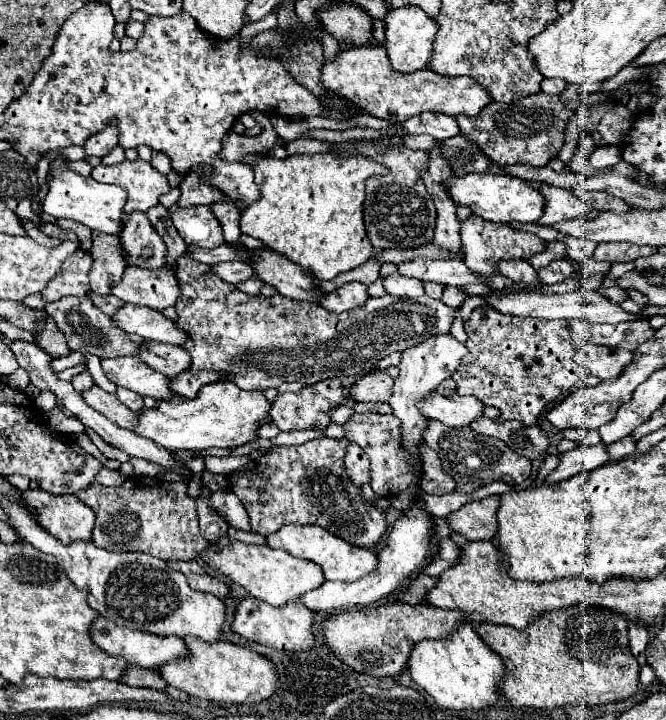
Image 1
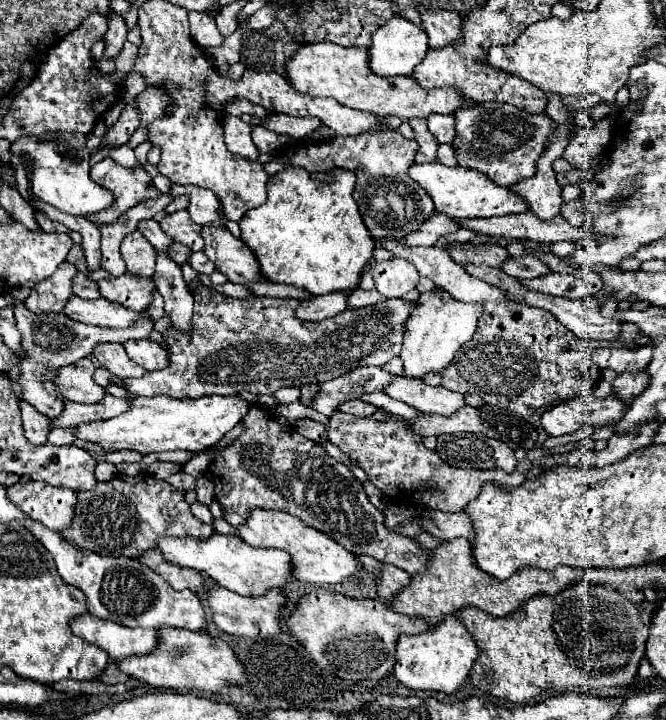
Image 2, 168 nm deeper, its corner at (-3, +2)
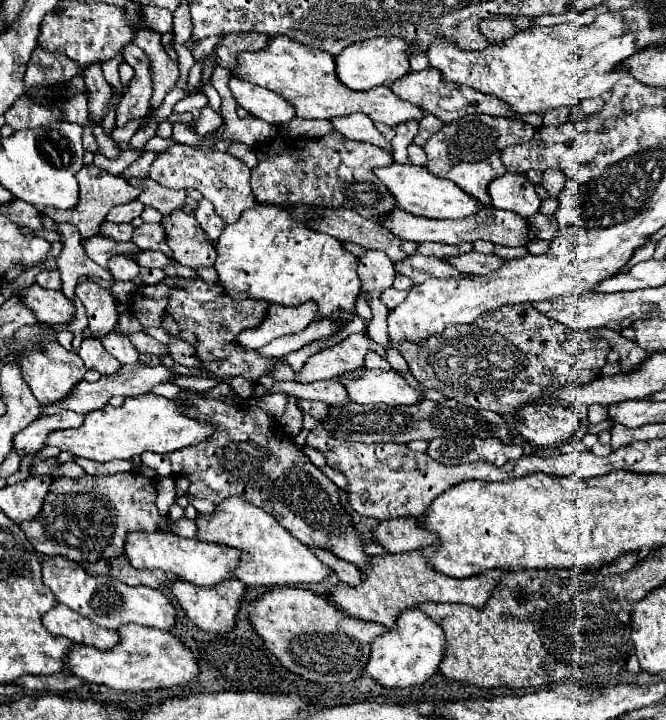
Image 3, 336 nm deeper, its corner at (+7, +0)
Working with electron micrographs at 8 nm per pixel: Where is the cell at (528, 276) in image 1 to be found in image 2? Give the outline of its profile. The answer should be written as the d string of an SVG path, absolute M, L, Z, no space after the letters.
M490 243L490 245L482 245L482 249L450 249L450 257L460 265L474 263L474 265L500 267L506 261L508 251L504 247Z

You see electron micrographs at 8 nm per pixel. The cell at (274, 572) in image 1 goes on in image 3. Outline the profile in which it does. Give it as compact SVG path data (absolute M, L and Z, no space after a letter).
M134 531L126 539L126 557L136 569L162 569L170 575L176 575L184 581L202 587L214 587L234 577L234 571L242 559L242 551L236 551L228 545L206 543L198 539L186 539L174 533L140 533Z

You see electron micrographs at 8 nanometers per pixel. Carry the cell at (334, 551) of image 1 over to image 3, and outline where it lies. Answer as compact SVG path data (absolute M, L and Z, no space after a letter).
M228 497L224 503L220 503L220 507L216 507L214 515L198 515L196 523L200 541L222 543L240 549L244 553L244 559L240 561L240 567L234 577L244 581L246 585L296 587L296 585L320 583L332 573L330 567L324 565L310 551L308 545L296 541L294 535L288 533L272 515L268 515L260 507L246 503L240 497Z

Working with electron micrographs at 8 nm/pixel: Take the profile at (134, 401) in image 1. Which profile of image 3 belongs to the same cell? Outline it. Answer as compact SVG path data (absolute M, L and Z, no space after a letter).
M60 411L54 415L44 415L40 419L32 421L28 427L24 427L24 431L20 431L14 437L14 447L22 455L34 453L46 443L46 437L52 431L60 431L60 429L68 429L68 427L80 427L80 423L84 423L84 417L86 415L80 415L74 411Z

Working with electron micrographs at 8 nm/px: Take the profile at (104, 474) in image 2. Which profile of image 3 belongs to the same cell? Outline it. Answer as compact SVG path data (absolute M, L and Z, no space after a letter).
M70 461L70 463L64 463L64 465L60 467L60 477L78 479L78 477L84 477L84 475L86 475L86 471L84 471L80 465L76 465L74 461Z

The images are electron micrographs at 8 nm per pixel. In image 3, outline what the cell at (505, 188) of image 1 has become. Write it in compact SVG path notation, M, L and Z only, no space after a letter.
M392 163L390 167L376 169L374 173L390 189L390 193L396 197L400 209L404 209L412 215L422 215L428 219L462 219L462 217L476 215L478 211L484 209L484 205L478 199L464 193L456 183L432 175L426 167L420 167L420 165Z

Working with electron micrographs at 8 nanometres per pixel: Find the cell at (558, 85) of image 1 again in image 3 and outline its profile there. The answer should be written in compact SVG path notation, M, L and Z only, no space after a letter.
M506 173L488 185L492 197L492 207L518 213L520 217L532 217L538 213L542 199L536 195L534 185L528 181L526 173Z

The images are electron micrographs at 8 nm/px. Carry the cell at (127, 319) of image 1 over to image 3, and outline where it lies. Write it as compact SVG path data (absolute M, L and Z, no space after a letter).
M32 285L20 291L24 303L32 307L38 323L48 325L68 325L76 319L76 303L62 295L62 291L50 291L40 285Z

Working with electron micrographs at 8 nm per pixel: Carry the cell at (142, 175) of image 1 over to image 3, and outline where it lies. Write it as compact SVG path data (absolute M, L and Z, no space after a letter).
M94 163L84 165L84 167L76 173L76 179L78 179L78 183L80 183L80 207L76 207L74 211L44 209L44 213L46 213L52 221L76 225L76 227L80 229L82 239L88 239L88 237L98 235L98 229L100 229L100 225L102 225L104 215L106 215L108 209L112 209L112 207L116 207L116 205L122 205L122 203L128 203L128 201L134 201L134 199L138 199L138 195L140 195L138 187L132 187L122 175L112 175L112 173L108 173L106 169L96 167Z

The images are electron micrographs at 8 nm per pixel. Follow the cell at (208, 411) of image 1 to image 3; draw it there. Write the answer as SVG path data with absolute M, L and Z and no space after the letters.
M142 395L140 399L126 399L122 407L114 409L112 405L92 411L86 415L86 421L78 429L60 429L48 435L46 445L56 445L62 451L70 451L76 457L86 457L92 461L112 461L112 459L132 459L146 451L152 453L170 453L196 443L206 441L214 433L210 423L204 423L186 413L186 407L174 399L158 395Z

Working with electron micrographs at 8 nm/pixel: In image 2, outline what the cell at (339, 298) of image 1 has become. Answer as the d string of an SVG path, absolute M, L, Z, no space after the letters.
M326 293L326 295L302 299L298 305L296 317L302 321L312 321L312 323L330 319L346 309L346 299L348 297L344 293Z

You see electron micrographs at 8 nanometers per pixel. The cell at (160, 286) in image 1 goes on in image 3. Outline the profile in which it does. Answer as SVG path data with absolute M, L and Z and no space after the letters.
M84 281L76 285L76 297L86 307L88 329L94 337L102 337L116 327L118 321L118 301L108 289L102 289L94 281Z

